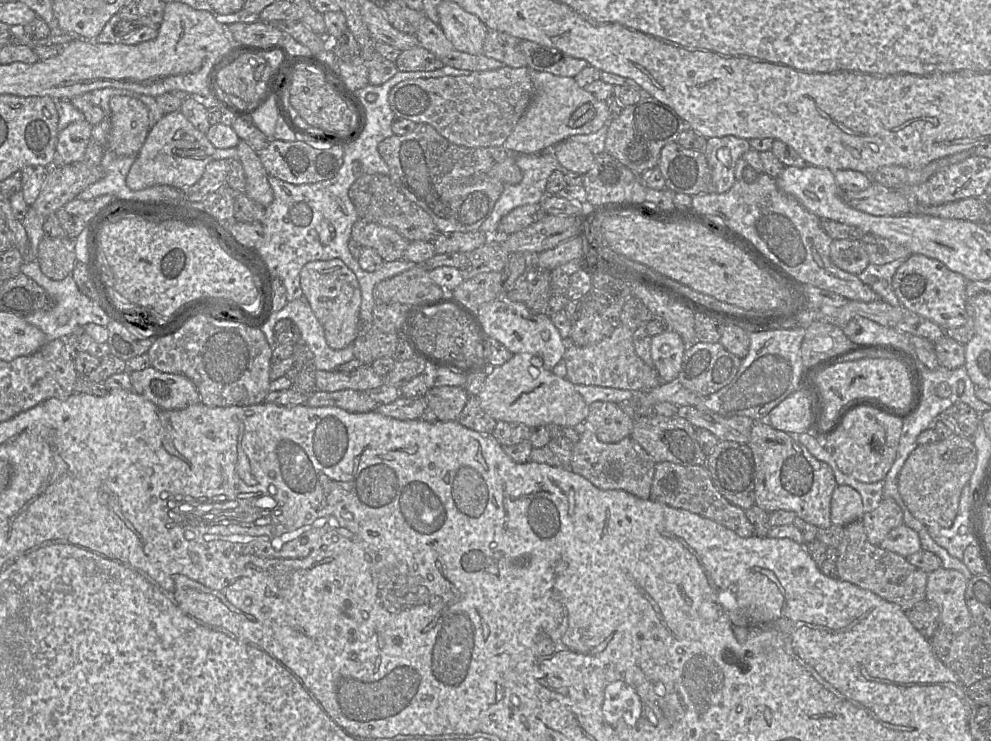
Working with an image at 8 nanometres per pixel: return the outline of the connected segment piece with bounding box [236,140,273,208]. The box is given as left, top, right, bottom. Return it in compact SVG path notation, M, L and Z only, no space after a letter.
M240 140L236 146L238 159L241 162L245 177L245 193L253 201L263 207L273 201L273 190L268 182L268 173L258 157L258 154L245 141Z

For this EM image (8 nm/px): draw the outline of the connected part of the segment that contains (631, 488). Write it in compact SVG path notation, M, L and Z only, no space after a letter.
M587 425L580 427L580 439L573 445L570 470L581 475L594 486L602 490L623 490L642 499L650 499L651 486L655 473L656 463L653 458L630 436L613 442L604 443L600 441L596 434Z

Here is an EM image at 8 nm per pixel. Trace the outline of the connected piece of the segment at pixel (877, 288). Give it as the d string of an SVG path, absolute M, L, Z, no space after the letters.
M897 259L884 265L869 264L867 268L859 275L859 279L869 285L872 290L877 293L881 300L892 305L900 306L901 303L897 298L893 286L892 279L897 269L905 263L907 259Z

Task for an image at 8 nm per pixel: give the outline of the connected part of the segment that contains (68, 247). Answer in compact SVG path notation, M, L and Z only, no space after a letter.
M43 237L38 244L37 262L45 276L61 281L72 275L78 262L74 239L68 237Z

